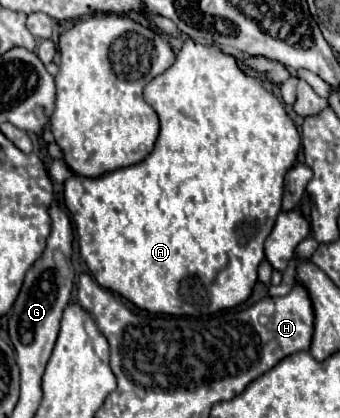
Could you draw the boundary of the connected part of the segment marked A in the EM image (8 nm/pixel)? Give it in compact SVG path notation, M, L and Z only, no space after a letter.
M188 39L182 45L170 69L166 69L160 77L156 77L154 81L146 85L144 99L160 117L160 135L158 135L154 151L142 163L116 169L114 173L106 173L104 177L86 179L86 177L72 175L70 179L64 181L62 199L76 225L80 255L86 261L90 273L94 275L100 287L116 291L120 297L128 299L138 309L148 311L148 313L194 317L196 311L198 315L212 315L222 309L238 307L252 295L252 289L258 283L258 265L264 259L264 241L274 227L276 215L282 211L280 201L282 201L282 191L284 191L284 173L288 171L288 167L294 165L296 153L300 149L300 135L292 119L286 115L280 99L272 91L268 91L260 79L246 75L238 67L234 57L224 55L216 47L204 47L200 43L194 43L192 39Z

